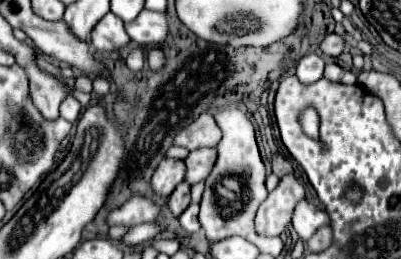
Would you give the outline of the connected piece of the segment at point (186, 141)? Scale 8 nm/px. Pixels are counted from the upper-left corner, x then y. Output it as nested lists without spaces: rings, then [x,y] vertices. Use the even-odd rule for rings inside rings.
[[[201,113],[201,117],[197,117],[193,123],[189,123],[183,131],[177,133],[173,145],[193,151],[199,147],[215,147],[219,139],[221,139],[221,131],[215,125],[213,115]]]

